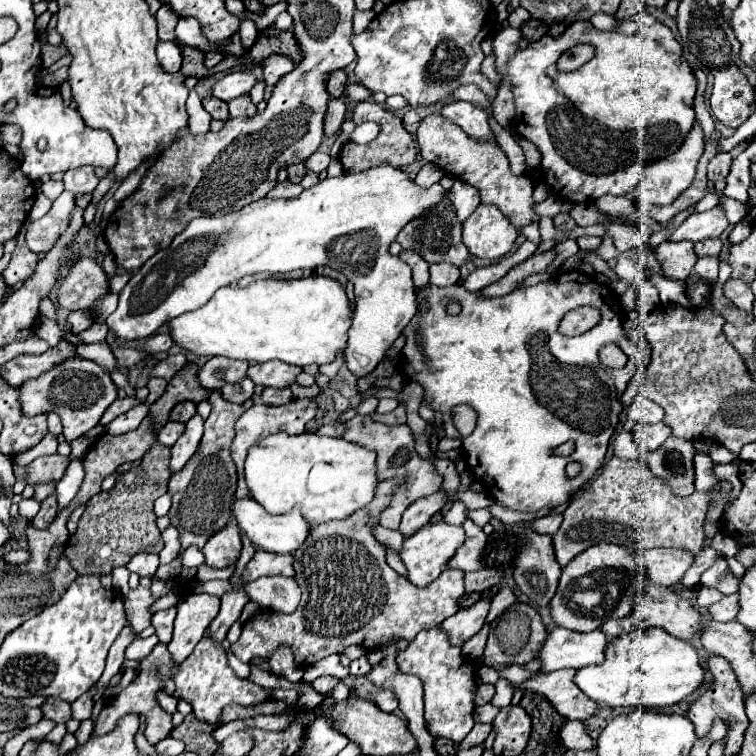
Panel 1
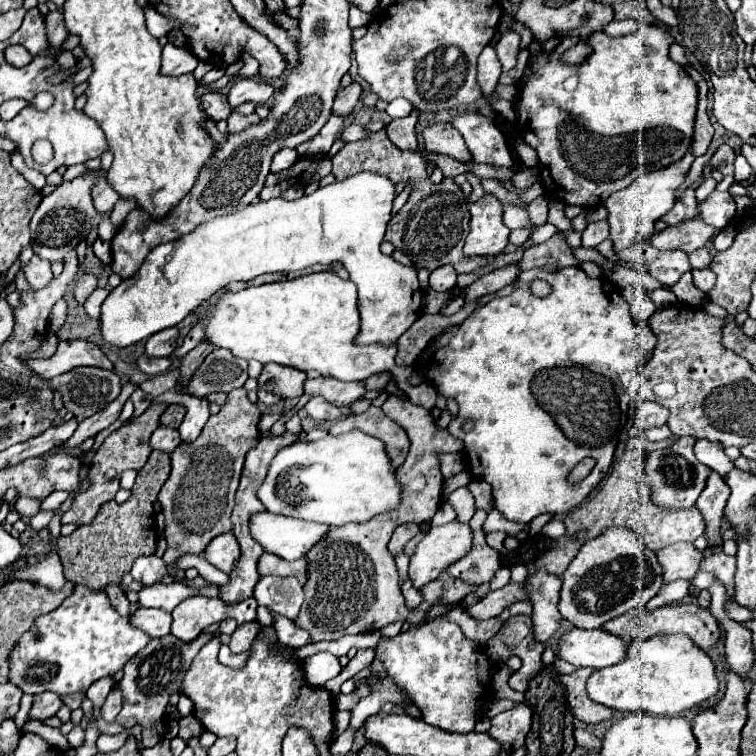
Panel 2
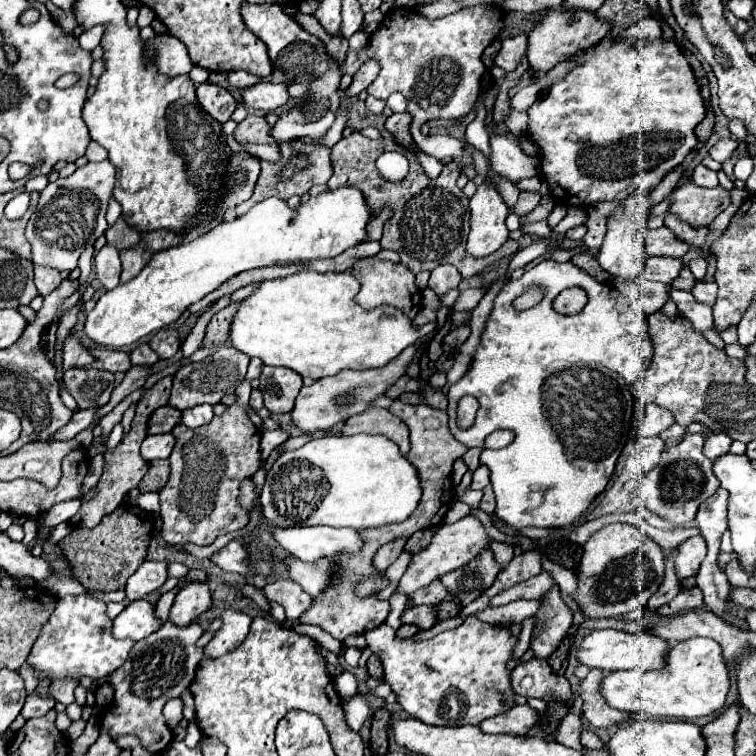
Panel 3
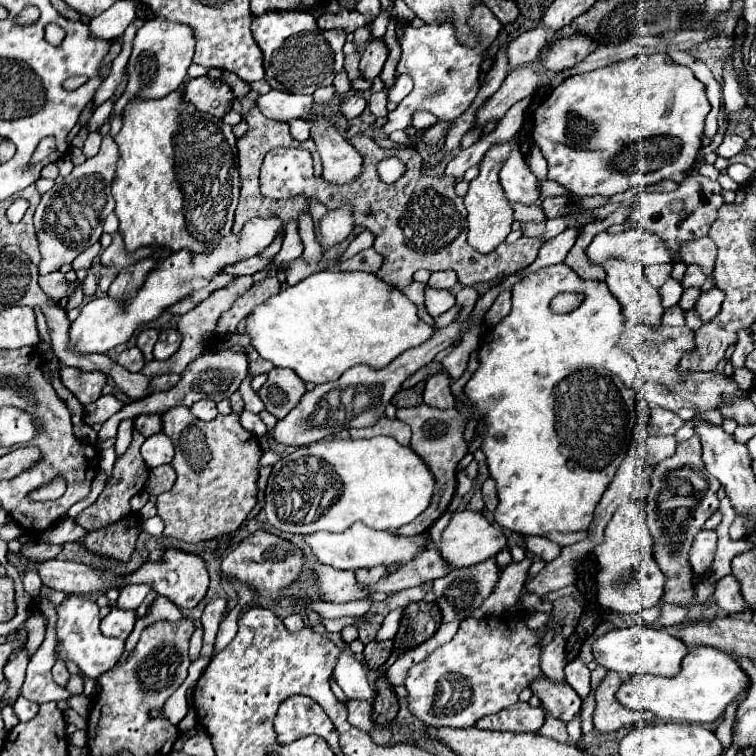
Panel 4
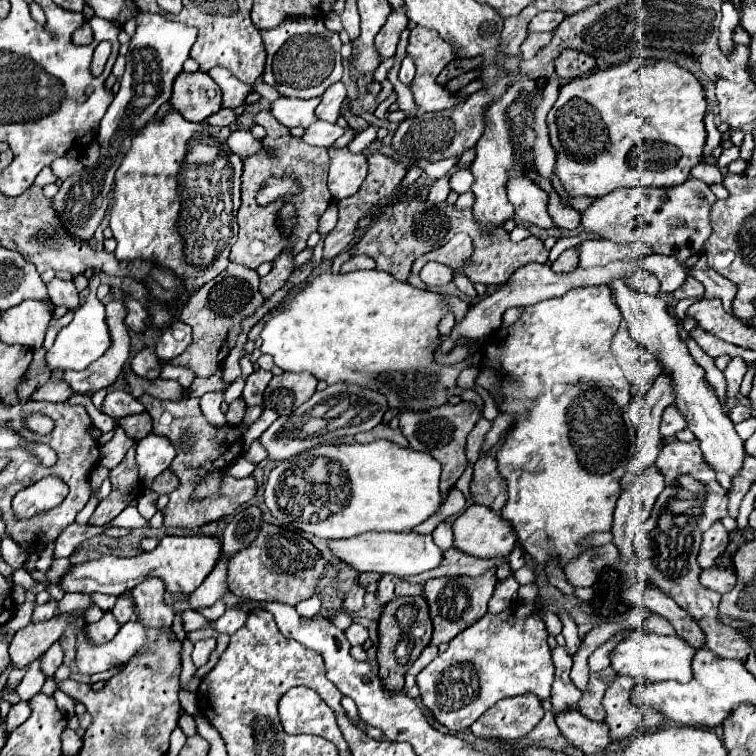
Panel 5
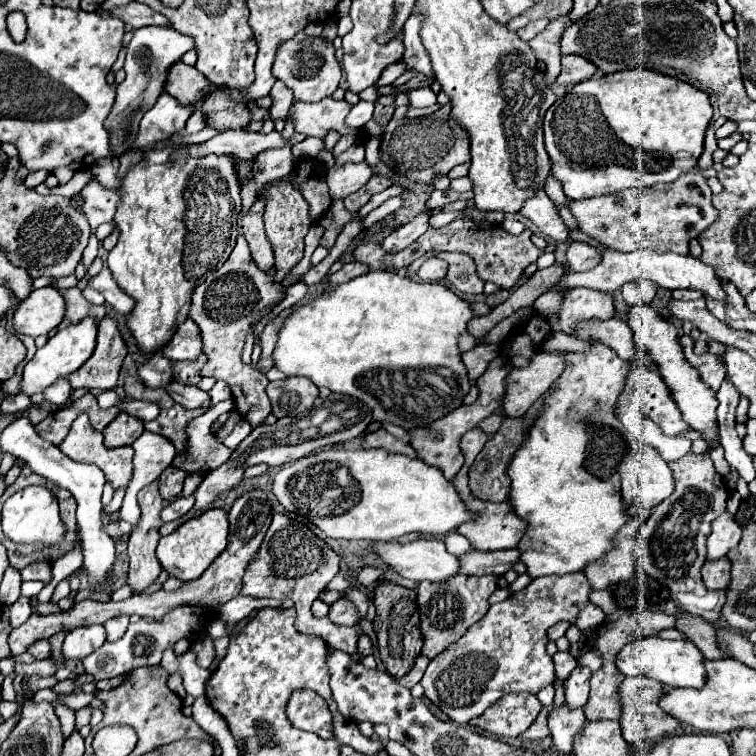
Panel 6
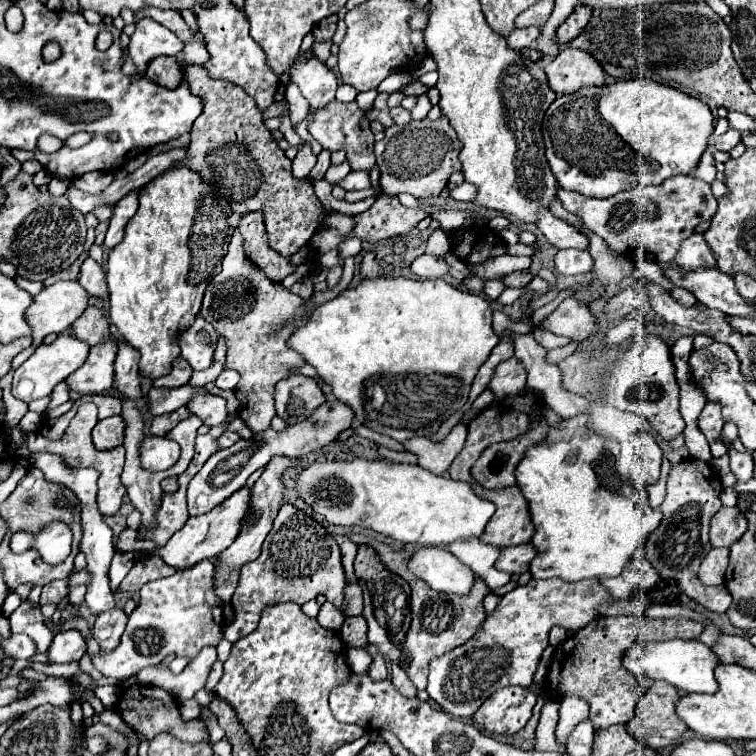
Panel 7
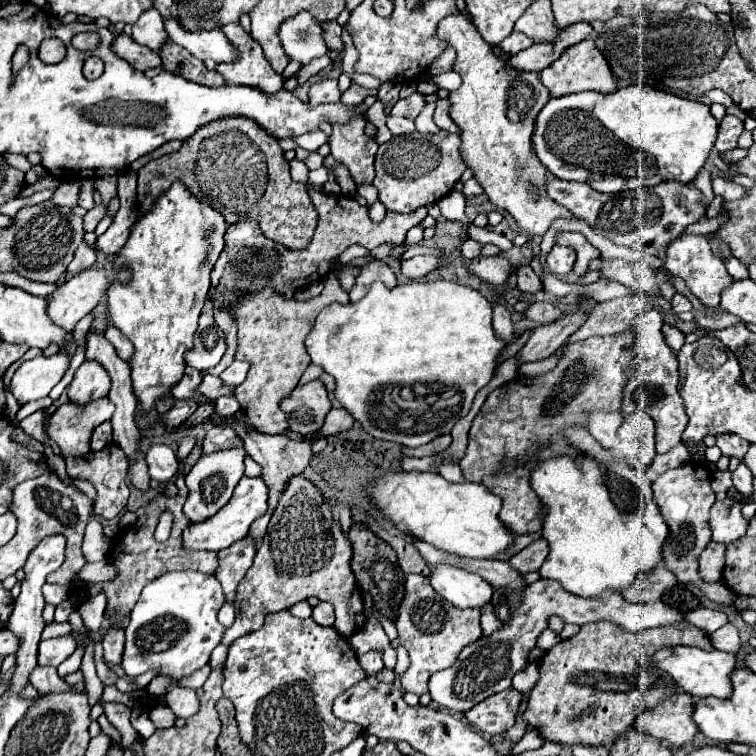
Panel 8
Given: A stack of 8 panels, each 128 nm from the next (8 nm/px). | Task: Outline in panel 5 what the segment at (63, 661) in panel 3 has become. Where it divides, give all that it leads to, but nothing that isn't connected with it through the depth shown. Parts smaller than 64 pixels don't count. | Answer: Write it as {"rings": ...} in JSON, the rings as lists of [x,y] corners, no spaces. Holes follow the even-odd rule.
{"rings":[[[80,622],[76,632],[76,664],[82,674],[92,676],[118,664],[128,664],[130,658],[146,646],[144,626],[138,622],[126,622],[122,626],[122,634],[116,634],[102,646],[92,646],[92,642],[88,642],[88,636],[84,634],[86,626],[86,622]]]}

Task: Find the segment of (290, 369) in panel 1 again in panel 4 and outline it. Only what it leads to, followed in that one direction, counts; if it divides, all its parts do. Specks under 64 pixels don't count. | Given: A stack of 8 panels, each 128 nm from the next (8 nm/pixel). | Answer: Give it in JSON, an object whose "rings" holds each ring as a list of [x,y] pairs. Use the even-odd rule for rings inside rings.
{"rings":[[[272,368],[258,394],[266,410],[280,420],[300,402],[304,392],[304,382],[290,368]]]}

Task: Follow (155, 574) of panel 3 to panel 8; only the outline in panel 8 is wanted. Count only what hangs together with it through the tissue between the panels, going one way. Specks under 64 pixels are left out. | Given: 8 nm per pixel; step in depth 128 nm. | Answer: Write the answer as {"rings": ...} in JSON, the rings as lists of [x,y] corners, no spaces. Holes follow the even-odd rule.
{"rings":[[[110,626],[102,638],[104,660],[110,664],[120,664],[120,656],[124,652],[124,628]]]}

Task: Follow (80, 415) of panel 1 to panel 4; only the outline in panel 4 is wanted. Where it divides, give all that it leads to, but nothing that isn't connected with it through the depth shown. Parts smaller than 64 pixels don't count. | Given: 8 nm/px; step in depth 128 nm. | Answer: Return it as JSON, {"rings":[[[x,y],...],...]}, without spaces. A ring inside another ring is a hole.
{"rings":[[[60,368],[62,384],[86,406],[96,402],[102,396],[102,388],[106,386],[106,376],[100,372],[82,372],[76,368]]]}

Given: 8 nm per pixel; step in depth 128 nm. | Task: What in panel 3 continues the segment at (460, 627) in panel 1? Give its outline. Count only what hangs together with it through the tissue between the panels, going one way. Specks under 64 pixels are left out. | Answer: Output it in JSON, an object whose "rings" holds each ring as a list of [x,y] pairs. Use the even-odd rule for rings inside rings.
{"rings":[[[548,572],[538,574],[536,578],[524,580],[524,582],[516,584],[516,586],[512,586],[510,590],[504,590],[498,596],[494,596],[490,600],[490,606],[504,606],[504,604],[510,604],[514,600],[534,600],[534,598],[538,600],[552,588],[552,584],[554,584],[554,580],[552,580],[552,576]]]}

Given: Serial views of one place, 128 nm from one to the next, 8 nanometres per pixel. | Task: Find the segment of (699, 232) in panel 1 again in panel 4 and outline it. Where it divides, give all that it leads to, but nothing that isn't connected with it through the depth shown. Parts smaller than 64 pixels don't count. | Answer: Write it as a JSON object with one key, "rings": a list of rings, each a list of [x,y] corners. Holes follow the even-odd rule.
{"rings":[[[634,228],[622,234],[598,232],[588,246],[588,256],[594,264],[604,264],[606,258],[624,258],[642,266],[672,262],[668,246],[650,230]]]}

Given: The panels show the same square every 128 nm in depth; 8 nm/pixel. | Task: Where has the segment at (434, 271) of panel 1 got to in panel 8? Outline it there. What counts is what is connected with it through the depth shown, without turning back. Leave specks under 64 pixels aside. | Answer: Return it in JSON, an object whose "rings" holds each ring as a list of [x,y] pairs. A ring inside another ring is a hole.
{"rings":[[[414,256],[414,258],[402,262],[402,274],[408,276],[410,280],[414,280],[414,278],[422,278],[422,276],[434,272],[438,266],[440,266],[440,262],[436,260],[436,256]]]}

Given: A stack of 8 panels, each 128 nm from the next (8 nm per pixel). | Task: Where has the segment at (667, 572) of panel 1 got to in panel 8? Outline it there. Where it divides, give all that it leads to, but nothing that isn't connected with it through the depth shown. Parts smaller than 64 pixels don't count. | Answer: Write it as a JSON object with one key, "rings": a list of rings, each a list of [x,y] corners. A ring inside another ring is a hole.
{"rings":[[[732,498],[716,502],[710,510],[710,528],[712,540],[722,544],[730,544],[736,538],[744,536],[748,522],[742,516],[742,504]]]}

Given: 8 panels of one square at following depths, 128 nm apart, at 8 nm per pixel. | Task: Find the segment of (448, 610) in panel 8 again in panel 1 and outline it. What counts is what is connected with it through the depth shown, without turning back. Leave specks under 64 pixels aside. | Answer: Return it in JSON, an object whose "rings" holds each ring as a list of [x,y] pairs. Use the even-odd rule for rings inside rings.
{"rings":[[[468,518],[462,522],[462,528],[466,532],[466,540],[456,550],[456,554],[452,556],[452,560],[448,562],[448,566],[450,568],[460,568],[464,572],[480,570],[480,568],[484,568],[484,564],[482,564],[482,552],[484,552],[484,546],[486,546],[486,534],[482,532],[482,528],[478,528]]]}

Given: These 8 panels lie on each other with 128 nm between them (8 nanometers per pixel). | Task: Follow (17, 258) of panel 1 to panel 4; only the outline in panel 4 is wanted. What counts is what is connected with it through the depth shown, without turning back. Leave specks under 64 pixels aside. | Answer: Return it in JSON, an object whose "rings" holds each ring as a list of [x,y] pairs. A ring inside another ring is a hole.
{"rings":[[[52,272],[52,274],[40,276],[40,278],[38,278],[38,284],[40,284],[40,288],[44,290],[44,294],[46,294],[48,298],[52,298],[52,300],[60,300],[60,298],[72,294],[72,290],[74,290],[74,286],[76,286],[76,284],[70,284],[70,282],[64,278],[62,272]]]}

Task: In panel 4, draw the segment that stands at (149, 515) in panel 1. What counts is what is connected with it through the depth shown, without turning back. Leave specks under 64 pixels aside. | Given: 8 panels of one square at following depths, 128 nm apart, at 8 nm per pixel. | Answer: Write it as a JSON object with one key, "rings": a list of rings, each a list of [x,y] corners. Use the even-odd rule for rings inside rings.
{"rings":[[[170,464],[152,468],[150,478],[146,482],[146,492],[154,494],[154,496],[158,496],[162,492],[168,492],[174,486],[174,480],[176,480],[176,474],[174,474],[174,468]],[[128,514],[122,520],[108,524],[106,528],[98,528],[88,532],[80,544],[94,552],[96,556],[128,562],[136,550],[136,538],[140,536],[140,514]]]}

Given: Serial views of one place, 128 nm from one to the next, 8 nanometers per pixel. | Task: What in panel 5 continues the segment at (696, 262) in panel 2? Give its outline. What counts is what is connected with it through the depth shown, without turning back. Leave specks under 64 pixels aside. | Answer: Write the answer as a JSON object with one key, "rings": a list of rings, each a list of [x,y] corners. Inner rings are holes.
{"rings":[[[692,276],[686,278],[684,286],[680,286],[678,290],[674,290],[674,298],[676,298],[676,300],[694,298],[694,296],[702,296],[702,294],[704,294],[704,286],[702,286],[696,278],[692,278]]]}

